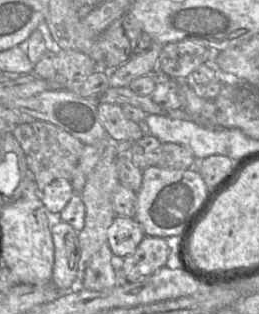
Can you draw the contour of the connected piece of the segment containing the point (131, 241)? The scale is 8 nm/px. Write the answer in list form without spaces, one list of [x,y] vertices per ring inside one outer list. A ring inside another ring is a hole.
[[[116,216],[108,229],[107,236],[113,254],[126,257],[136,251],[145,232],[135,218]]]

